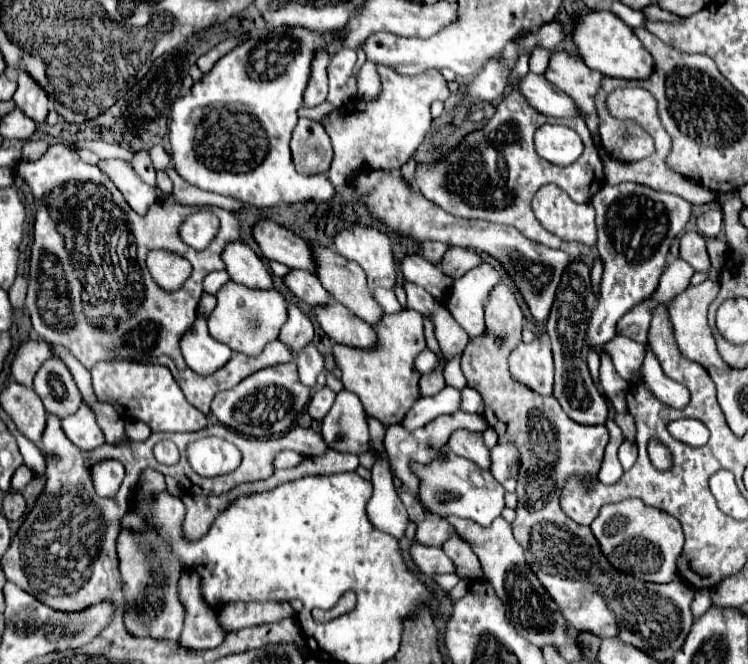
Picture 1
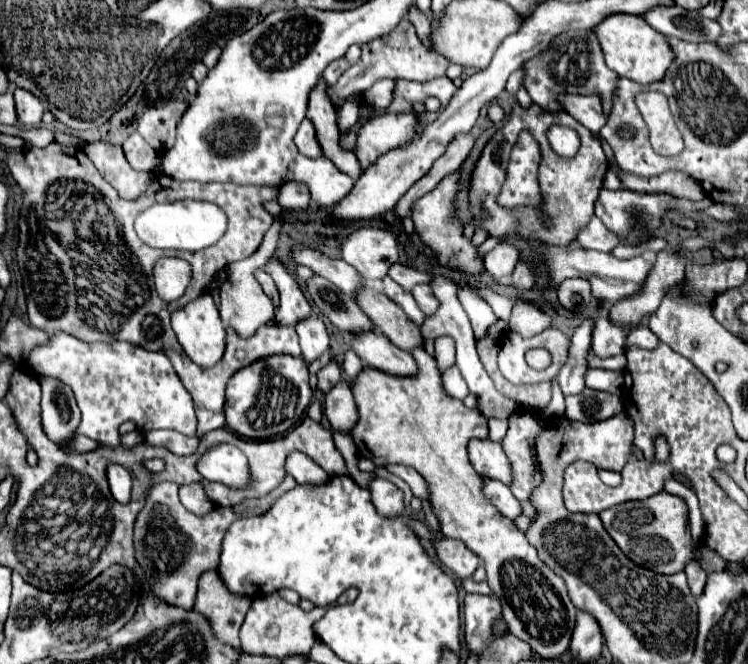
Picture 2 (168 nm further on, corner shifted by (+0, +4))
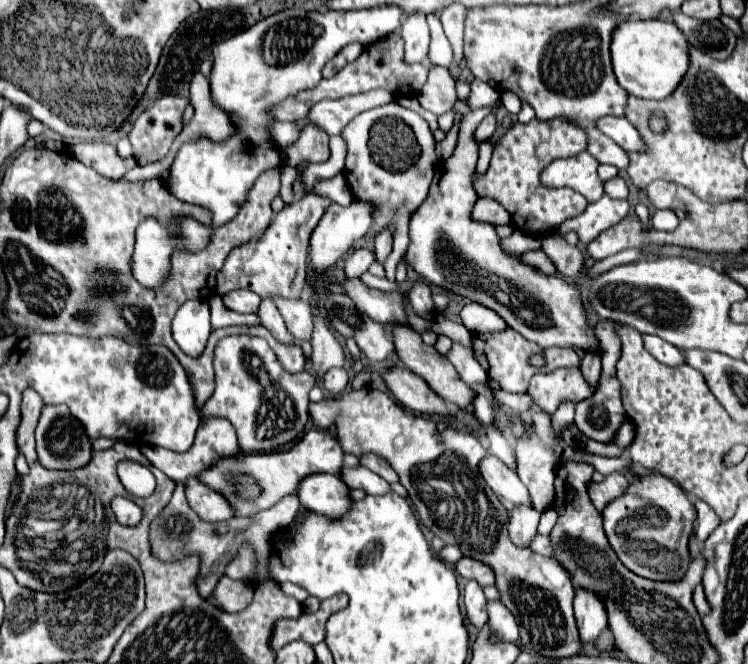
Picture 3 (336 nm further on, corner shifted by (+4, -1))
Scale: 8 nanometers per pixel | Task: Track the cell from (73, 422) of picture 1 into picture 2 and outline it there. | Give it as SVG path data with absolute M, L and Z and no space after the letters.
M55 331L45 345L37 345L23 361L25 369L35 377L55 377L69 385L81 409L81 425L77 433L87 435L101 445L117 447L119 425L133 421L137 431L173 429L193 437L197 433L197 417L189 391L173 371L169 357L161 351L145 351L133 343L85 343L69 333Z

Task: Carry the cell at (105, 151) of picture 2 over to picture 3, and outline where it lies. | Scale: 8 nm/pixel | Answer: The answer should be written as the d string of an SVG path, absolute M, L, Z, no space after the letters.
M75 144L69 150L79 162L111 180L123 178L137 164L135 158L121 158L111 144Z

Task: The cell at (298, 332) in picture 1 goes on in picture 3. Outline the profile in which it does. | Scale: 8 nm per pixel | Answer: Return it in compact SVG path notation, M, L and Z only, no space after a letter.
M307 194L301 200L285 206L279 214L273 216L269 228L261 238L255 238L249 244L235 248L227 256L221 272L217 274L217 292L227 294L237 288L247 288L257 294L273 294L293 300L301 298L305 288L309 236L327 206L329 200L319 200L319 196L313 194Z

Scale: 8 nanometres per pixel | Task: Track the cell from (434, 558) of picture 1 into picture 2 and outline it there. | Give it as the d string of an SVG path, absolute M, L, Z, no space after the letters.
M441 539L435 543L437 555L441 563L451 569L459 579L467 579L475 573L477 565L477 555L469 551L461 541L457 539Z

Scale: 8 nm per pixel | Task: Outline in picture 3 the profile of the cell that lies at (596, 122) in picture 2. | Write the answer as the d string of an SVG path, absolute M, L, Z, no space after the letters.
M603 116L597 120L597 128L627 152L643 150L637 130L623 116Z

